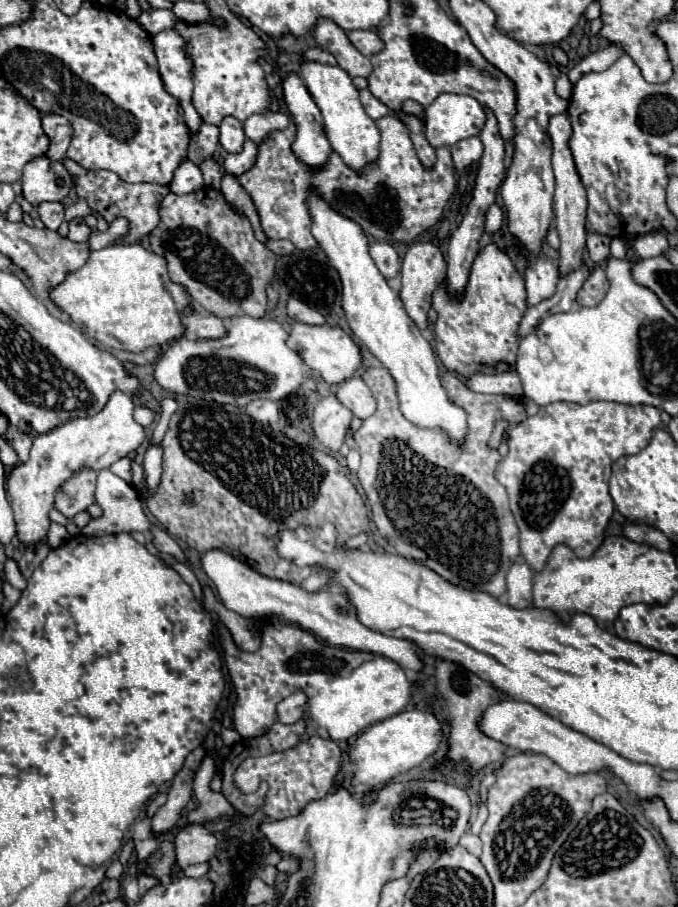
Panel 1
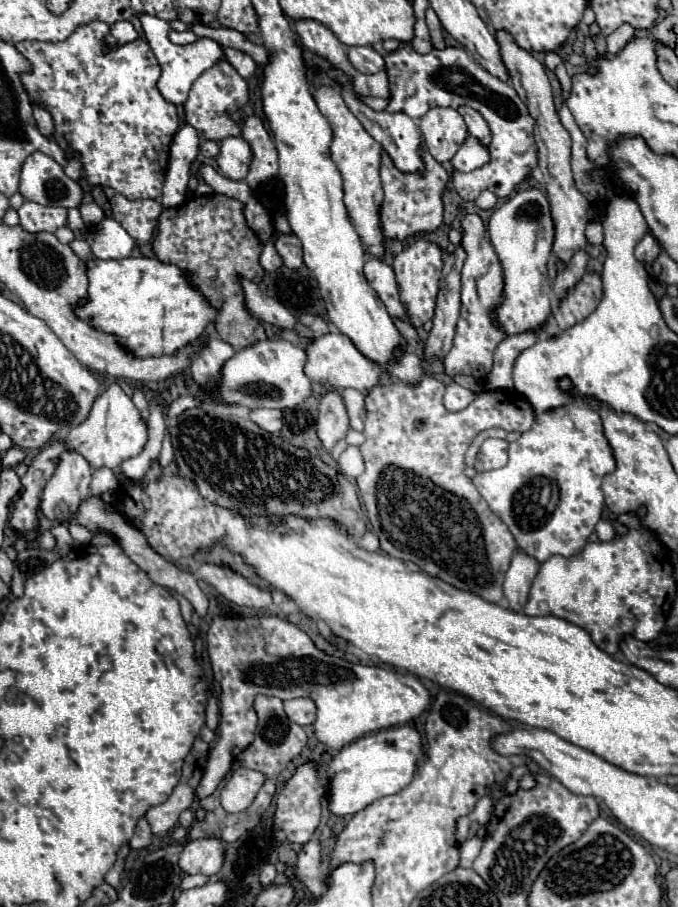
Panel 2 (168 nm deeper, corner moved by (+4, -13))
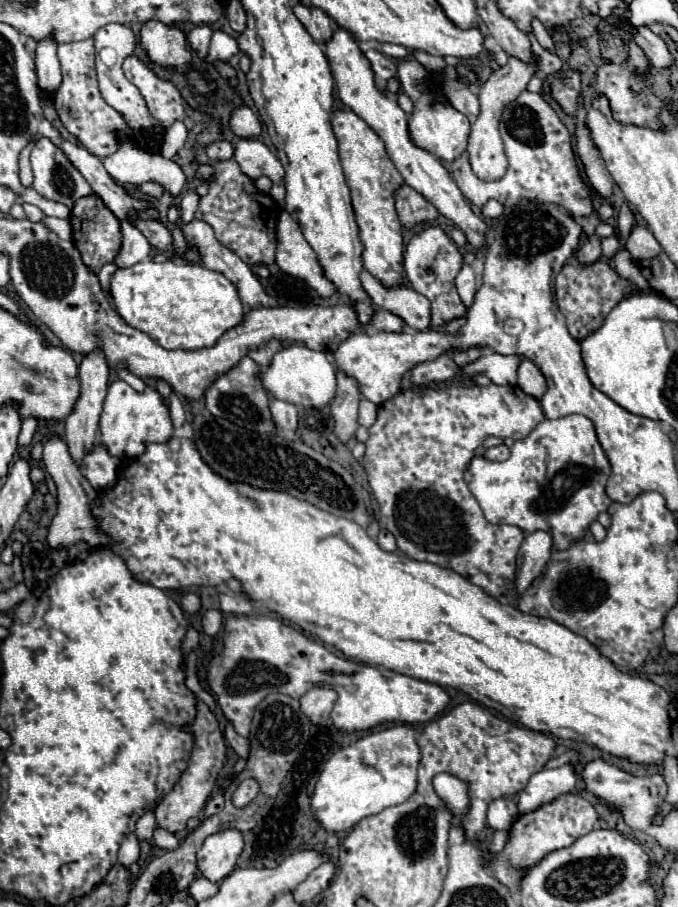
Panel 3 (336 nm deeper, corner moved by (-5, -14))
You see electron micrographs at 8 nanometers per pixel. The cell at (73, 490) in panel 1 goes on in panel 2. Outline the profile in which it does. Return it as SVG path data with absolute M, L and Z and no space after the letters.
M63 451L57 469L43 489L41 511L47 519L67 523L71 509L89 495L91 465L77 451Z

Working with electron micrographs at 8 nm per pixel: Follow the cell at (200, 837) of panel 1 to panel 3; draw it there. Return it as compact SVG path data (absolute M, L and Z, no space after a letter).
M222 830L208 836L198 850L198 870L204 878L218 884L236 868L242 848L244 840L238 830Z

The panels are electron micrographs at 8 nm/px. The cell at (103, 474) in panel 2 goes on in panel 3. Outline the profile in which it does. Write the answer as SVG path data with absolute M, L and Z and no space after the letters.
M96 446L84 458L84 476L92 484L94 490L108 490L108 486L116 484L118 474L118 458L112 458L104 446Z

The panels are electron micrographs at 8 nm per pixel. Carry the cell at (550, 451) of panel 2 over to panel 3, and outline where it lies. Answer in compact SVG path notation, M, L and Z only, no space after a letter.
M568 414L558 420L540 422L526 438L516 440L512 446L512 454L504 462L490 462L484 456L472 460L464 478L484 510L486 520L492 524L512 524L522 528L526 534L536 530L544 530L552 534L554 550L568 550L574 542L582 540L590 530L590 524L598 518L602 510L608 510L612 500L606 496L606 482L610 476L610 462L596 438L596 430L592 420L582 414Z

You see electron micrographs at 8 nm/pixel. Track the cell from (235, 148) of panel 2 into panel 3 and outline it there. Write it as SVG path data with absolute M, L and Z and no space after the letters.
M242 138L234 146L234 160L240 164L242 172L256 180L258 176L268 176L272 180L270 196L284 208L286 188L284 188L284 168L280 160L268 150L266 144L252 138Z

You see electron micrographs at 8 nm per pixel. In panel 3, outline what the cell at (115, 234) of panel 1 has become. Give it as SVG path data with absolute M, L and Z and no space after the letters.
M122 220L120 226L122 226L122 248L118 256L114 258L114 264L118 268L126 268L126 266L134 266L136 262L144 260L150 254L150 244L140 234L140 230L134 228L128 220Z

